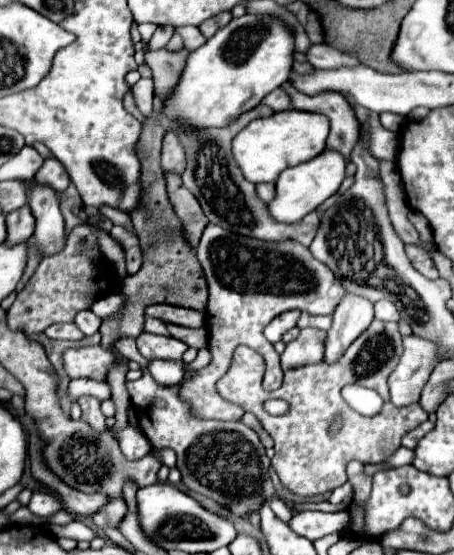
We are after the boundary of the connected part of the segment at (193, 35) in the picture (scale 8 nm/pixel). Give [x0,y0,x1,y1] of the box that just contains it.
[176,27,206,51]

